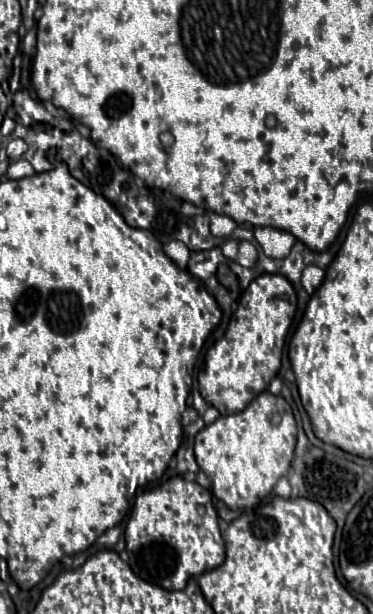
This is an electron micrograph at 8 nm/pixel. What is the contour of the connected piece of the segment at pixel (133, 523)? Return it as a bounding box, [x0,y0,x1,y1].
[125,476,225,590]

